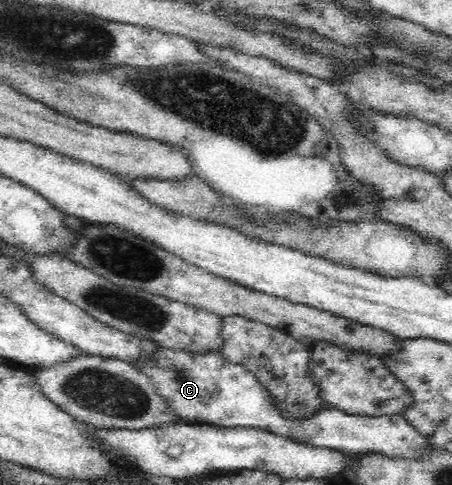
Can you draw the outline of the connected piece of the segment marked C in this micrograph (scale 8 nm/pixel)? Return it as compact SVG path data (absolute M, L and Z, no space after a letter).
M158 345L153 351L142 351L131 365L150 379L150 385L162 396L166 407L186 422L260 428L296 443L333 449L344 456L378 452L414 458L424 454L426 448L432 448L422 434L398 414L366 417L328 407L316 410L308 418L291 418L246 365L226 360L218 349L194 353L188 349Z

